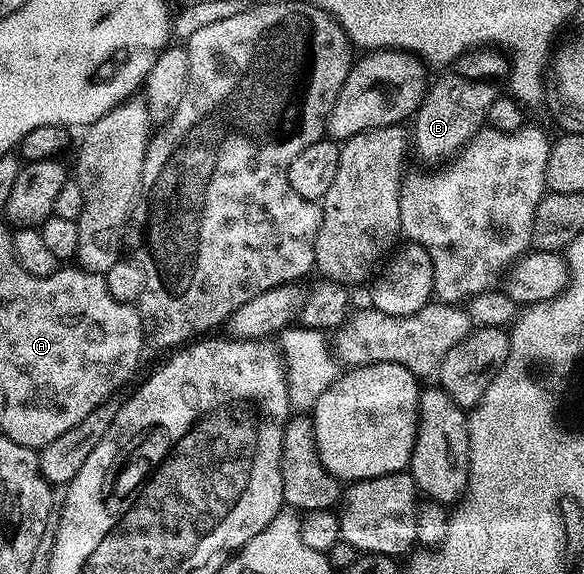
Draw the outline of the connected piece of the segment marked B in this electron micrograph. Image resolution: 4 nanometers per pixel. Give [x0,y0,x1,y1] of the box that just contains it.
[412,48,506,162]

